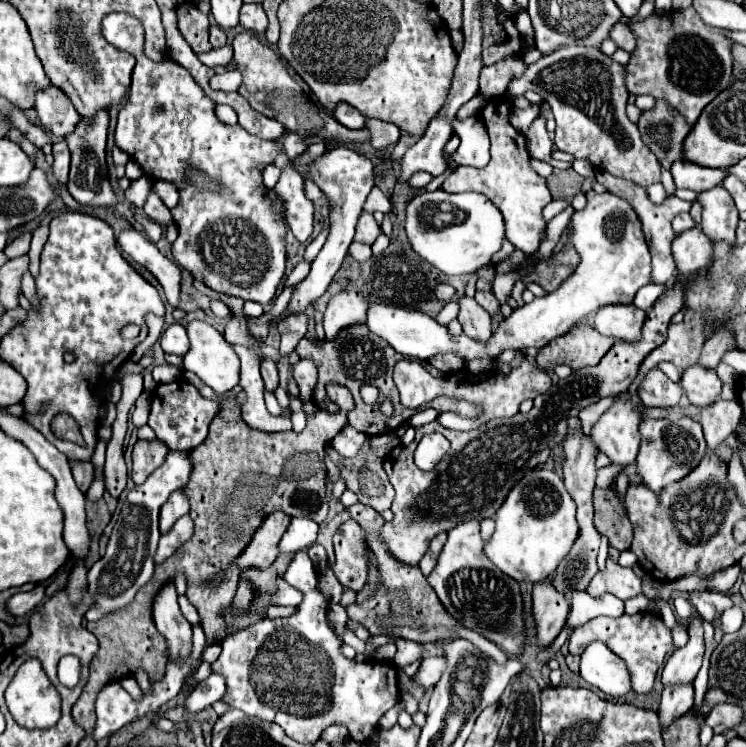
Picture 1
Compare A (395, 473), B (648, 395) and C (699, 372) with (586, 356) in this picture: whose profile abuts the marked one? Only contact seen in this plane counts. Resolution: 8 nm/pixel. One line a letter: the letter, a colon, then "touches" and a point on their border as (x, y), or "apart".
A: touches (599, 361)
B: apart
C: apart

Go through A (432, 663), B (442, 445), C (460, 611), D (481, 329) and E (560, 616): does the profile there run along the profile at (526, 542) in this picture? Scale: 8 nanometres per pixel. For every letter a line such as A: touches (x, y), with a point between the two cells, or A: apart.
A: apart
B: apart
C: touches (497, 566)
D: apart
E: touches (541, 578)

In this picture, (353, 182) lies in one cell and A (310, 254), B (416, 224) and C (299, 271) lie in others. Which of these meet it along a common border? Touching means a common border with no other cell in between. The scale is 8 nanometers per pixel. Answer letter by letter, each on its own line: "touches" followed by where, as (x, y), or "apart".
A: touches (323, 244)
B: apart
C: touches (305, 277)

